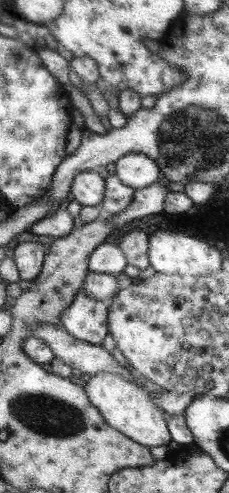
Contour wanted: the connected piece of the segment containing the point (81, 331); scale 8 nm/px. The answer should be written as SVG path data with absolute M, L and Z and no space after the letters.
M80 287L71 301L60 311L59 321L64 330L74 338L100 345L106 336L106 313L111 298L94 300Z

